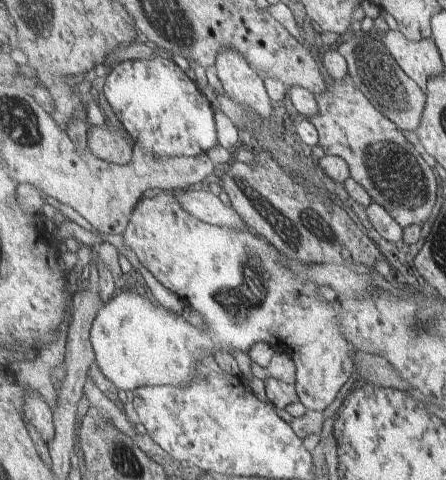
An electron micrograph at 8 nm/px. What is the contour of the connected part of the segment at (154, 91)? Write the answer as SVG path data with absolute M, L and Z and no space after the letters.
M165 53L156 58L124 61L112 67L108 74L104 92L116 117L135 140L135 145L162 158L178 158L203 155L219 144L217 112L210 99L200 91L196 81Z

